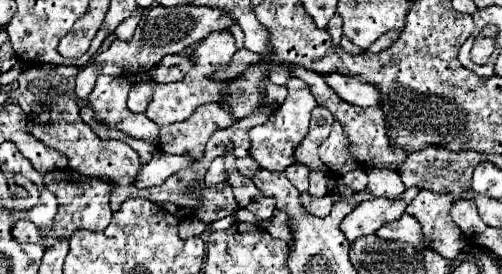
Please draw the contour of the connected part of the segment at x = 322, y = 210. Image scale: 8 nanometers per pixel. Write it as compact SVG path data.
M303 192L301 194L303 198L303 206L311 212L311 214L317 214L317 216L327 216L331 212L331 206L333 206L333 200L331 196L323 196L323 198L311 198L309 192Z

